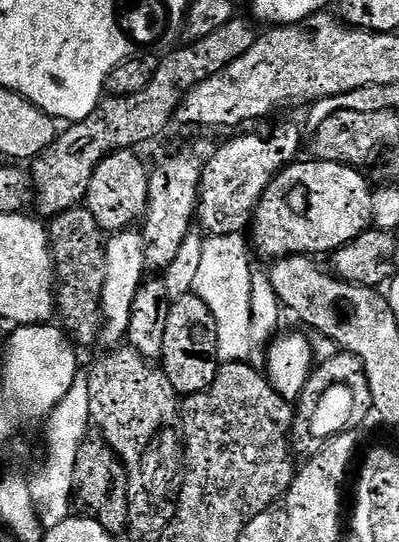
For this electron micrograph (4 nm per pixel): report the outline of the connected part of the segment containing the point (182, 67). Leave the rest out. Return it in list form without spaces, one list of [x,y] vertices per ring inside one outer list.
[[[250,19],[247,20],[230,20],[225,22],[225,26],[221,26],[221,30],[209,34],[209,38],[184,43],[184,48],[160,59],[157,74],[153,74],[153,82],[149,82],[145,90],[128,96],[104,95],[99,107],[93,114],[89,114],[89,118],[76,120],[70,126],[64,127],[67,129],[64,132],[62,129],[54,142],[29,164],[35,185],[33,204],[36,209],[39,207],[38,215],[52,218],[71,208],[80,207],[87,199],[93,170],[97,170],[99,163],[110,152],[135,150],[140,147],[138,144],[161,135],[166,130],[167,123],[176,119],[179,105],[189,90],[193,90],[221,69],[228,68],[233,61],[241,58],[241,54],[249,50],[249,46],[255,44],[256,25]]]

